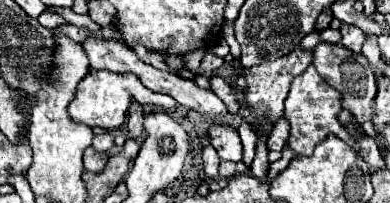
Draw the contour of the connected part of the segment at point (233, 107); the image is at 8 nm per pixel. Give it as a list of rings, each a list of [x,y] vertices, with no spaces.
[[[219,76],[211,77],[211,90],[219,96],[230,113],[236,113],[241,107],[233,89]]]

